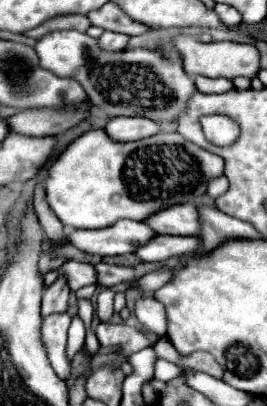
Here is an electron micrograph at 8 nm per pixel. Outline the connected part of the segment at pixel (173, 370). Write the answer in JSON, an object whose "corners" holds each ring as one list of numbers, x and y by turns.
{"corners":[[158,360,156,362,156,370,154,370,154,378,156,380,164,380,164,382,170,382,174,380,176,376,180,374,180,368,168,360]]}

